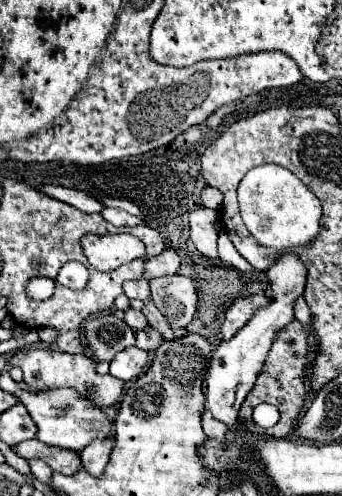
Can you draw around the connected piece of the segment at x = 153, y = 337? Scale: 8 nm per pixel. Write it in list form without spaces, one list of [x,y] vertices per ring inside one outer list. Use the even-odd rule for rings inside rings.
[[[147,327],[145,331],[137,331],[135,337],[137,337],[137,347],[143,351],[155,351],[163,341],[161,335],[151,327]]]

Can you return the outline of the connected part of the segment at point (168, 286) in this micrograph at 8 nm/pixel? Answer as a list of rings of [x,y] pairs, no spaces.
[[[169,275],[149,281],[155,307],[171,321],[173,329],[187,327],[197,309],[197,291],[189,277]]]

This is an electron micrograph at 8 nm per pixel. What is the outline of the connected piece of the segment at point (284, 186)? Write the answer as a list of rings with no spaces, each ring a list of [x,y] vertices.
[[[259,165],[251,169],[237,189],[243,223],[259,245],[287,251],[287,247],[309,245],[321,227],[321,203],[303,181],[279,165]]]

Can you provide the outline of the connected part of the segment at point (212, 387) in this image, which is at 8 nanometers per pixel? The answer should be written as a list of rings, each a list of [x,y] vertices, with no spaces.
[[[285,253],[275,265],[267,269],[267,277],[271,283],[273,299],[267,307],[261,307],[247,325],[243,325],[231,339],[223,341],[217,351],[211,357],[211,365],[205,377],[205,409],[213,413],[215,419],[223,421],[233,433],[243,433],[243,439],[247,439],[247,429],[239,421],[239,407],[245,401],[247,393],[253,389],[257,375],[261,373],[263,361],[267,359],[267,353],[277,337],[277,333],[293,321],[293,303],[299,295],[303,295],[307,269],[303,269],[303,263],[295,253]]]

